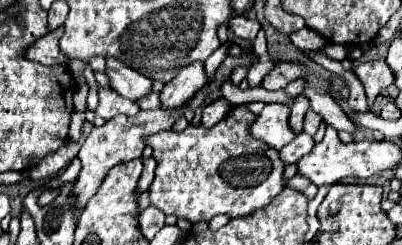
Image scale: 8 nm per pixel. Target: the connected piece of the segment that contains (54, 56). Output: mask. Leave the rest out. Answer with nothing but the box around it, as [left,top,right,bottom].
[26,27,68,65]

